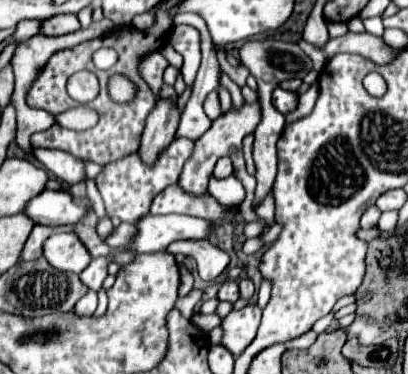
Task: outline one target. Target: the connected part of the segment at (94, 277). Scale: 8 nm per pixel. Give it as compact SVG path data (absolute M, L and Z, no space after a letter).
M112 249L108 257L100 257L100 259L92 259L92 263L80 273L80 281L92 289L92 291L98 291L102 287L102 281L106 279L106 267L110 263L110 257L116 255L116 253L122 253L120 249Z

